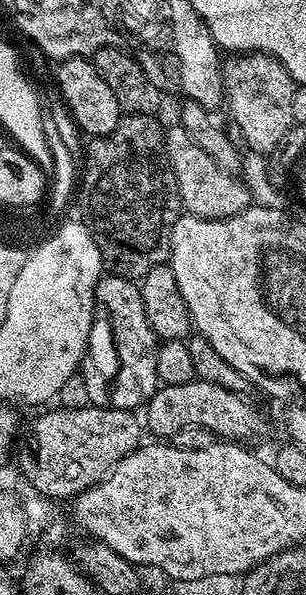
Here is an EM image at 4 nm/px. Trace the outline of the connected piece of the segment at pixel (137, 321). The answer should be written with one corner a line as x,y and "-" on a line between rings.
104,275
97,283
98,303
109,318
113,330
113,344
117,354
117,370
113,378
100,378
95,370
84,375
88,398
92,405
107,406
110,409
130,410
137,407
141,396
152,398
159,388
158,352
159,339
147,320
140,285
130,278
117,275

